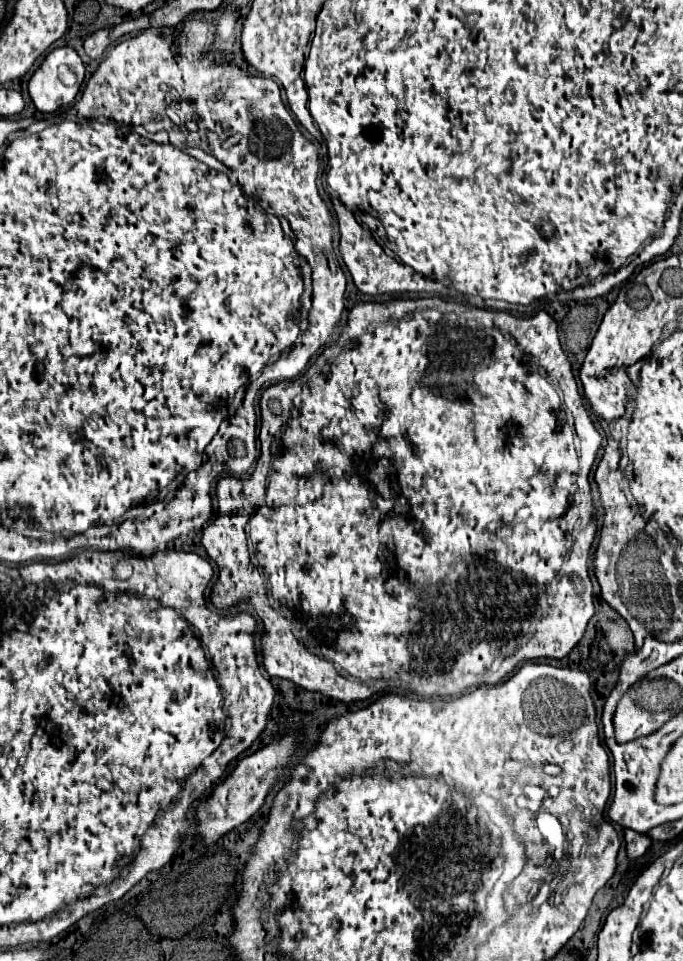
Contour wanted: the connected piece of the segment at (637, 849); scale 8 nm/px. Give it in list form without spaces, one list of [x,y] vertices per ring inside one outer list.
[[[625,831],[625,843],[627,843],[627,857],[633,861],[647,851],[651,839],[647,835],[635,835],[635,831]]]

